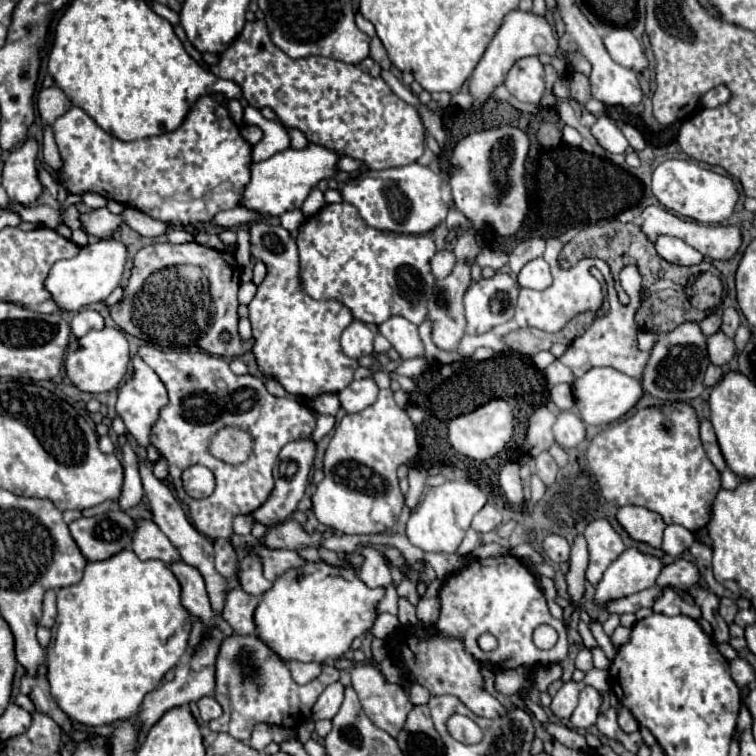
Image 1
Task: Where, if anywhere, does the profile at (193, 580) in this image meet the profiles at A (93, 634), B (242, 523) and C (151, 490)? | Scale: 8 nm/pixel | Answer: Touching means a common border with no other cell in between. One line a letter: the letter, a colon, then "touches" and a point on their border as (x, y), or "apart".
A: touches (181, 590)
B: apart
C: touches (203, 580)

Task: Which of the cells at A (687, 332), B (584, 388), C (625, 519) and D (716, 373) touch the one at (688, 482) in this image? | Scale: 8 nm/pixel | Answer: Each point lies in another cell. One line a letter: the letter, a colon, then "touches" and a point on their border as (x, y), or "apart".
A: touches (677, 400)
B: touches (610, 422)
C: touches (646, 508)
D: apart

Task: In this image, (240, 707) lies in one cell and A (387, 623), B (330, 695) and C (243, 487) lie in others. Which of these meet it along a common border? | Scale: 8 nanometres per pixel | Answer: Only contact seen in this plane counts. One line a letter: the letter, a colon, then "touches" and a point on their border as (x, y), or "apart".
A: apart
B: touches (320, 694)
C: touches (244, 634)

